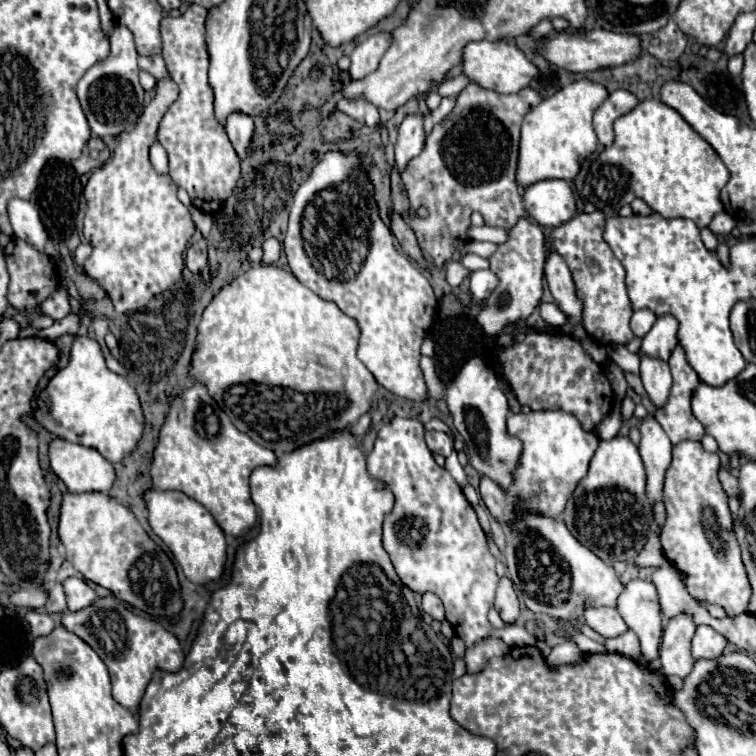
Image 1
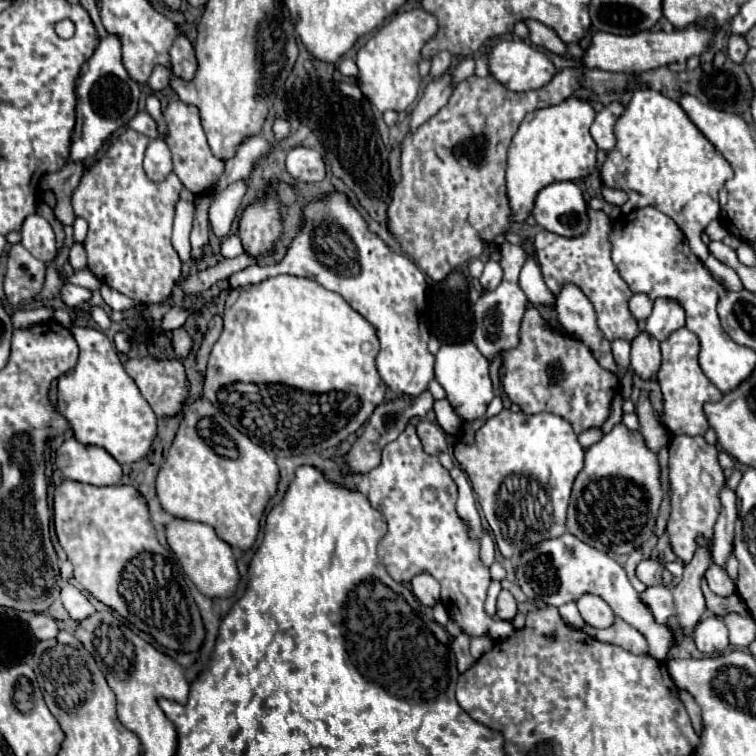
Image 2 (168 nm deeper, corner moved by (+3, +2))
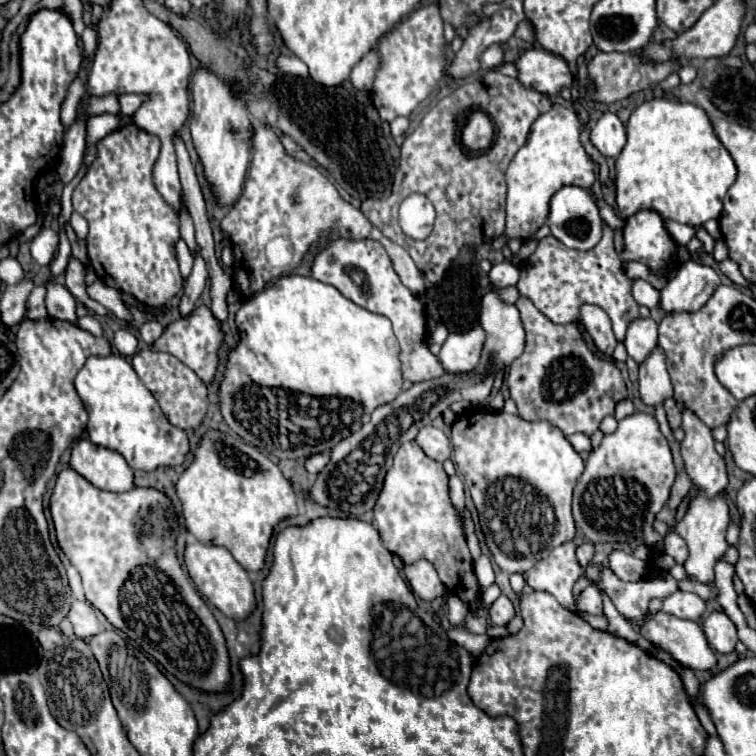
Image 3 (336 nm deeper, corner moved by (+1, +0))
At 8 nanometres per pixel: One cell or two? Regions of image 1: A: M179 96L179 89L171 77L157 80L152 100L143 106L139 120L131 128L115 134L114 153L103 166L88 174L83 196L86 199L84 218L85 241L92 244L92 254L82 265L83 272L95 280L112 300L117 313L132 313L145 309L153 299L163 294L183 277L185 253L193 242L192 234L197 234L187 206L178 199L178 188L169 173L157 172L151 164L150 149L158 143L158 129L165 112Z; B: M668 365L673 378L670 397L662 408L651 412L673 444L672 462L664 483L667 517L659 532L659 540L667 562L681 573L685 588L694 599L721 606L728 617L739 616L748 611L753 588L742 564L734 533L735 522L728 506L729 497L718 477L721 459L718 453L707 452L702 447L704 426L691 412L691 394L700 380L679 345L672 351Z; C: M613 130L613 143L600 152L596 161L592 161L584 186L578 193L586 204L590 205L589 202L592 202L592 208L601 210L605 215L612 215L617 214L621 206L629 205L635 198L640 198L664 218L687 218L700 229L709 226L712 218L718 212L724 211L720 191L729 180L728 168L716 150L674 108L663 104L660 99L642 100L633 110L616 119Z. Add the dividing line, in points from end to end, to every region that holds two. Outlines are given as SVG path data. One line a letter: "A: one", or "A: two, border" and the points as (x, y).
A: one
B: two, border (700, 441), (686, 439), (673, 445)
C: one

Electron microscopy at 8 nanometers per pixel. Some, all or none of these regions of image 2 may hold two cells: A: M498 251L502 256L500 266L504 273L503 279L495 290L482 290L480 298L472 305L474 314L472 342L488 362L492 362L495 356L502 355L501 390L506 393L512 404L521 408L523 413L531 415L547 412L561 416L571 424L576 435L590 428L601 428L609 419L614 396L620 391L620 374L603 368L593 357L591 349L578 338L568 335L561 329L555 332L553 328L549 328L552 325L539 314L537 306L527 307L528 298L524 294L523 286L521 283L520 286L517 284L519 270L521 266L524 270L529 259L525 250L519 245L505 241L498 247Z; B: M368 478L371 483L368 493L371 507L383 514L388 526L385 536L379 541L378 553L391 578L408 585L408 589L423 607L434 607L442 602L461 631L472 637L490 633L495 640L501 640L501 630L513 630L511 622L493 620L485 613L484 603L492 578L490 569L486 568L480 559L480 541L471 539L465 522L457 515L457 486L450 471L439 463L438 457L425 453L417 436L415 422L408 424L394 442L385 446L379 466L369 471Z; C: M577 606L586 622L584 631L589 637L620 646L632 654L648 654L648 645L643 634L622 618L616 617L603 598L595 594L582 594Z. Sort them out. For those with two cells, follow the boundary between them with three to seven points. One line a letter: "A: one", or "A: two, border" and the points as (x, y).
A: two, border (528, 307), (524, 310), (520, 319), (519, 343), (512, 349), (507, 349), (502, 355)
B: two, border (408, 585), (409, 581), (417, 573), (426, 572), (439, 584), (440, 601)
C: two, border (616, 617), (610, 625), (603, 628), (586, 625)

